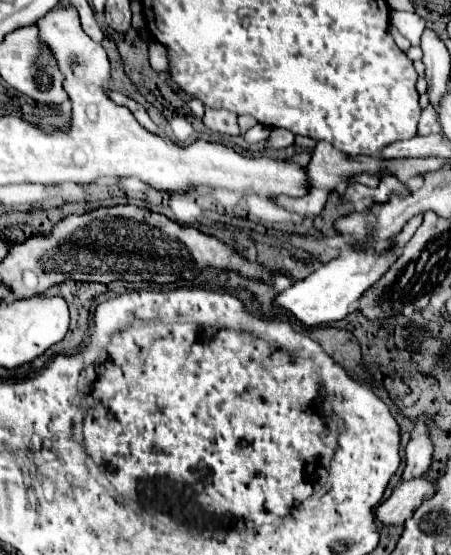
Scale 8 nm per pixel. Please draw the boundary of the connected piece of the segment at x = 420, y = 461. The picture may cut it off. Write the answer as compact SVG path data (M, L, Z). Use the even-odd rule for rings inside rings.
M423 430L407 444L407 468L403 472L403 480L421 476L423 470L431 466L431 456L433 456L433 442L429 438L429 432Z

